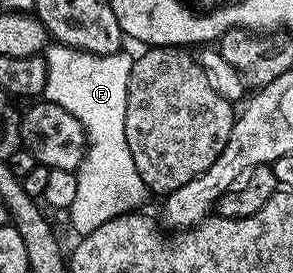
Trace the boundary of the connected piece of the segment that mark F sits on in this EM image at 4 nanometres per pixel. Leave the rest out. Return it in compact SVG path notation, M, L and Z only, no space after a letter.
M59 45L49 46L43 52L46 65L43 98L78 117L88 138L84 159L75 170L78 193L74 205L66 212L66 218L80 237L94 233L98 225L106 225L106 221L124 212L143 208L140 206L150 199L126 141L127 82L134 59L124 54L118 50L113 55L95 55Z

